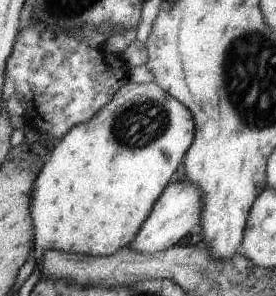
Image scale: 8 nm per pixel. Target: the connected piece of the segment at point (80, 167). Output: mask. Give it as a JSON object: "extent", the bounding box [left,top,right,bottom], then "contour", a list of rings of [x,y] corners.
{"extent":[29,81,194,257],"contour":[[[129,81],[116,91],[113,98],[104,107],[101,107],[92,119],[89,119],[86,123],[71,127],[70,131],[67,131],[66,135],[62,137],[60,143],[54,147],[50,158],[38,172],[33,185],[31,206],[29,208],[35,233],[33,248],[37,257],[50,250],[60,250],[87,256],[109,256],[122,248],[130,246],[138,230],[146,221],[148,214],[152,211],[158,196],[172,181],[172,175],[176,173],[178,165],[183,161],[184,154],[193,144],[194,123],[190,110],[174,96],[168,95],[156,82],[137,84]]]}

